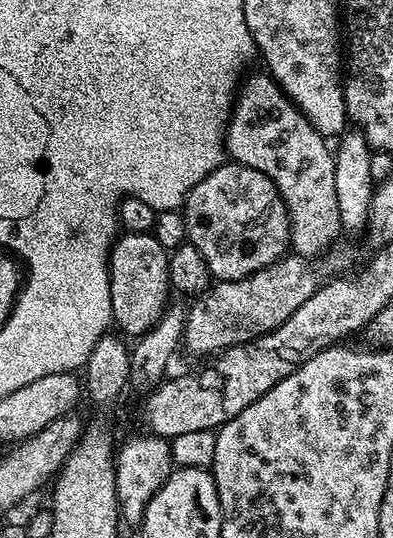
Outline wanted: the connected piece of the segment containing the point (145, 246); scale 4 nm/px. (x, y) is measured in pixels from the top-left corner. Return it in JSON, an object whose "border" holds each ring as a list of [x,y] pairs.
{"border":[[[122,232],[114,241],[112,251],[109,252],[109,282],[111,283],[113,325],[121,328],[120,332],[129,339],[139,338],[147,331],[151,331],[151,327],[155,327],[155,323],[165,313],[171,301],[169,298],[169,293],[171,294],[169,253],[164,243],[153,233]]]}

